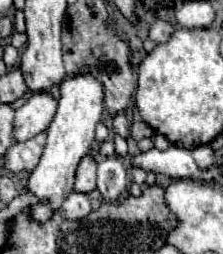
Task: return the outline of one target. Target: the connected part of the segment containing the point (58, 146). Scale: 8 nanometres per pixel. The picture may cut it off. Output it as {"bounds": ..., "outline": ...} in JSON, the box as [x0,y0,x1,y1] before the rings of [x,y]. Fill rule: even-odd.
{"bounds":[27,73,105,221],"outline":[[[77,73],[73,77],[65,77],[59,83],[59,93],[61,97],[59,97],[57,113],[47,129],[47,145],[43,149],[39,165],[33,169],[27,181],[29,191],[41,199],[39,205],[31,207],[33,217],[37,221],[47,221],[53,211],[61,209],[61,203],[73,191],[75,169],[81,157],[89,153],[89,147],[95,139],[95,127],[101,121],[103,109],[105,109],[105,103],[103,103],[105,91],[101,81],[97,81],[93,73]]]}

